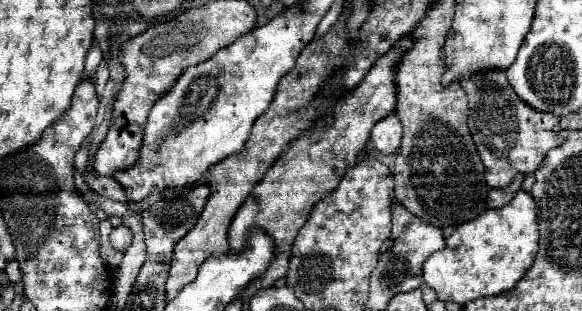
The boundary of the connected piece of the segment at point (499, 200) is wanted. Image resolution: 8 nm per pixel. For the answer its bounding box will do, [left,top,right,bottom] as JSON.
[487,175,523,207]

